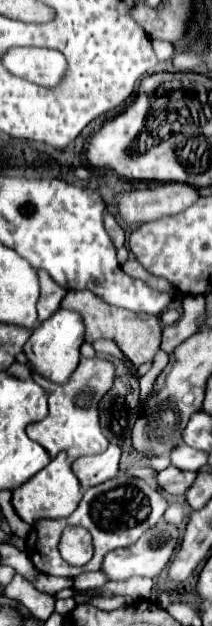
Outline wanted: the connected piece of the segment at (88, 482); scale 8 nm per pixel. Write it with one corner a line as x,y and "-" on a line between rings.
110,445
100,455
80,457
72,463
72,471
76,473
80,485
84,489
100,485
118,473
118,461
120,461
120,449
116,445

